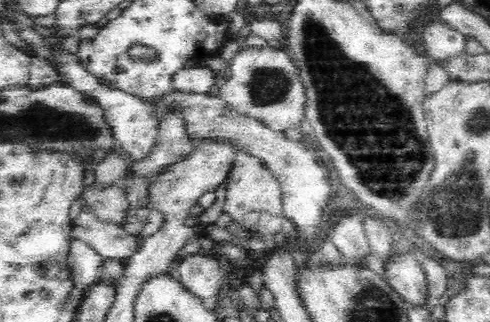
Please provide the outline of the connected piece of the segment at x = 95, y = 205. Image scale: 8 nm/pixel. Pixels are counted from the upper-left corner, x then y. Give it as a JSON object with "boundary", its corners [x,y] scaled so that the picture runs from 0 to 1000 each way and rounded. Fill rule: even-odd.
{"boundary":[[[247,571],[229,575],[210,587],[192,587],[192,578],[176,587],[161,630],[182,640],[204,683],[255,711],[265,671],[265,634]]]}

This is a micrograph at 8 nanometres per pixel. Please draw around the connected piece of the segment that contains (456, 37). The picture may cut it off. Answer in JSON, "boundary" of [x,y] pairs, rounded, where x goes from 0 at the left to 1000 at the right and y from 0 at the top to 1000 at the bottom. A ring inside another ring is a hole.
{"boundary":[[[896,62],[882,68],[861,106],[863,146],[886,199],[904,208],[914,186],[947,174],[957,112],[914,84]]]}

